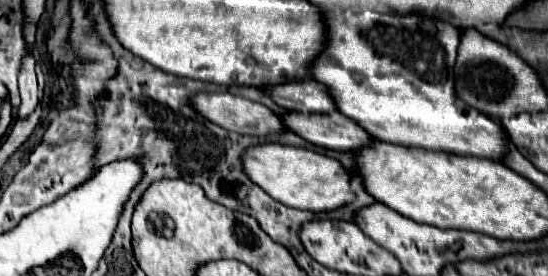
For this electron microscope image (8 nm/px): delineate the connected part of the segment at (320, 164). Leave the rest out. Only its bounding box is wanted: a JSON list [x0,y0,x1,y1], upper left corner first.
[243,144,355,212]

